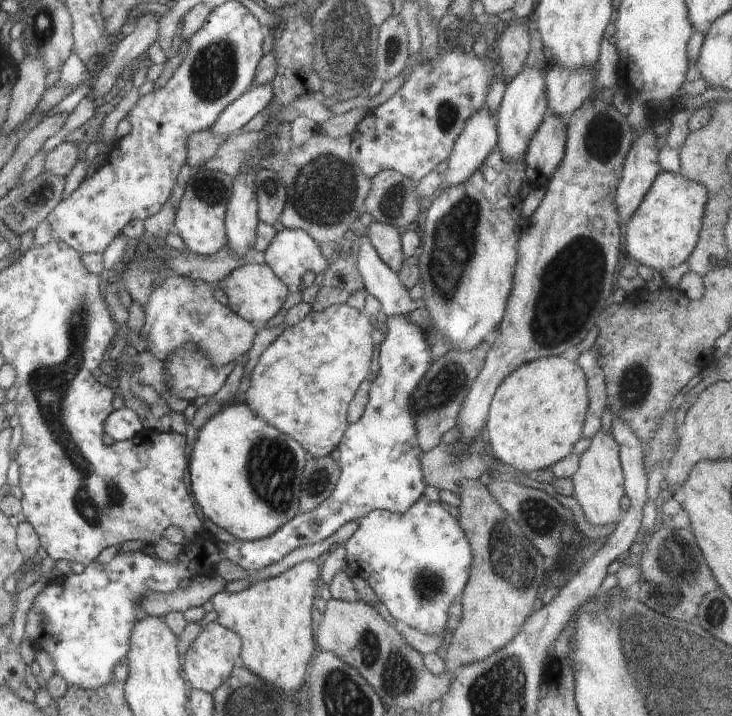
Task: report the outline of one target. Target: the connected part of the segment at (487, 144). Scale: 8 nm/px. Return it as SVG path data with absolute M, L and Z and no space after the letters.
M482 108L472 119L467 120L448 158L443 187L462 182L489 158L498 142L496 117L496 113L492 114Z

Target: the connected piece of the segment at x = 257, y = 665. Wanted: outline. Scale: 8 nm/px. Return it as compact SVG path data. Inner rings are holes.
M313 560L299 562L280 575L260 580L240 592L219 592L214 594L211 602L218 613L217 622L236 632L242 638L242 665L254 672L258 678L274 684L278 690L292 694L304 684L306 666L316 653L315 636L312 633L312 606L314 598L318 596L321 572L320 567Z

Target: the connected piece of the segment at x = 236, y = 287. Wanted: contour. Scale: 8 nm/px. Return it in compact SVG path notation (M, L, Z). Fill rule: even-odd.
M255 262L246 263L244 266L233 270L224 278L220 287L230 302L229 307L238 316L252 322L257 327L266 325L270 318L276 316L284 306L284 301L288 296L288 287L274 274L274 269L267 264L259 265Z

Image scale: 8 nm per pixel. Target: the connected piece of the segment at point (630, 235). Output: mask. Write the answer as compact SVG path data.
M661 170L640 206L628 218L623 251L629 255L629 261L659 271L686 262L698 242L706 200L708 190L704 184Z

